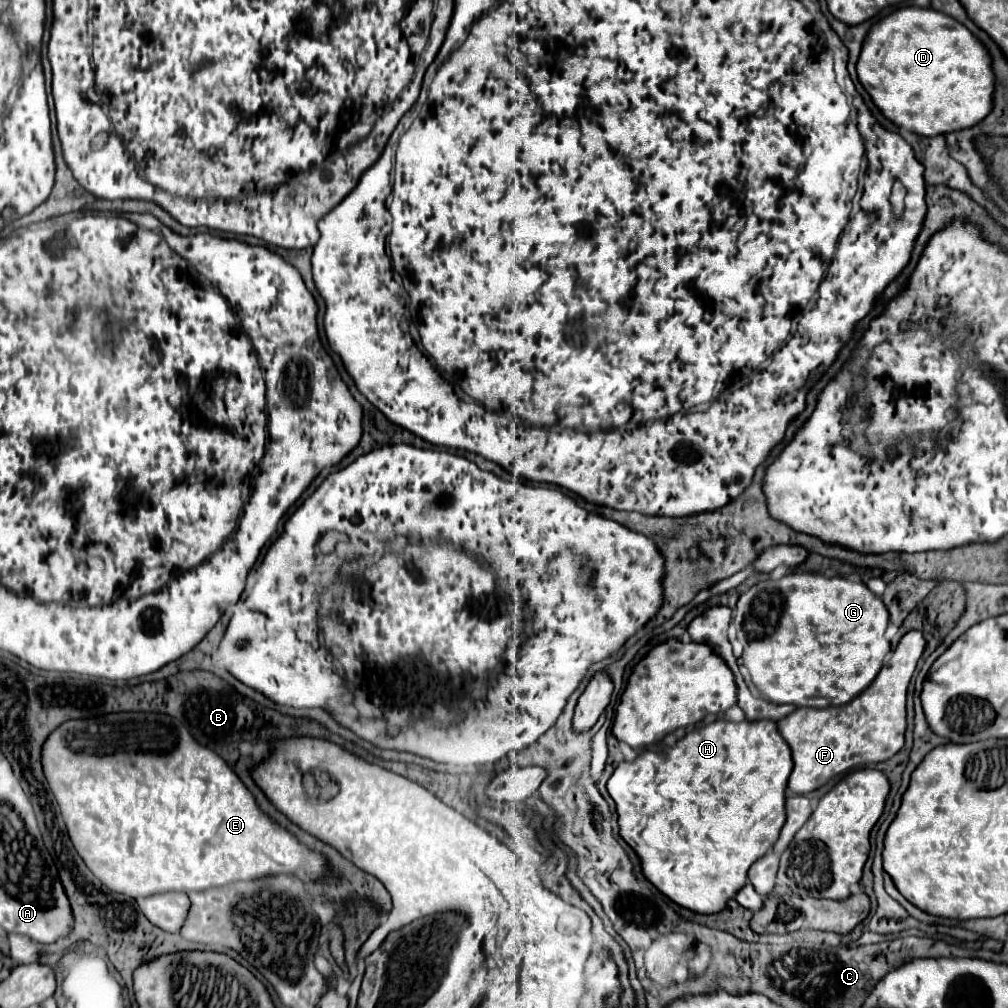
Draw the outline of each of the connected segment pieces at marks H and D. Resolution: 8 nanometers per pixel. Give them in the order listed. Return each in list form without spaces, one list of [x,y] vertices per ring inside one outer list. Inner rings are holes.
[[[717,720],[709,726],[701,726],[689,734],[685,734],[673,748],[665,748],[663,752],[651,752],[645,750],[643,754],[637,756],[635,762],[621,762],[613,776],[607,782],[607,790],[611,798],[615,800],[615,810],[617,810],[617,822],[619,822],[619,836],[637,852],[641,860],[641,868],[645,878],[667,898],[671,898],[675,904],[693,910],[697,914],[715,914],[725,908],[727,900],[737,894],[737,890],[743,888],[747,882],[747,870],[751,864],[755,864],[759,858],[763,858],[779,838],[779,832],[785,824],[785,788],[787,788],[787,778],[793,770],[791,762],[791,750],[787,742],[781,738],[775,722],[771,720],[743,720],[743,722],[729,722],[729,720]]]
[[[905,6],[875,22],[863,42],[857,60],[857,76],[887,120],[921,136],[937,136],[975,126],[975,122],[981,122],[991,108],[993,74],[987,50],[963,24],[933,8]]]

